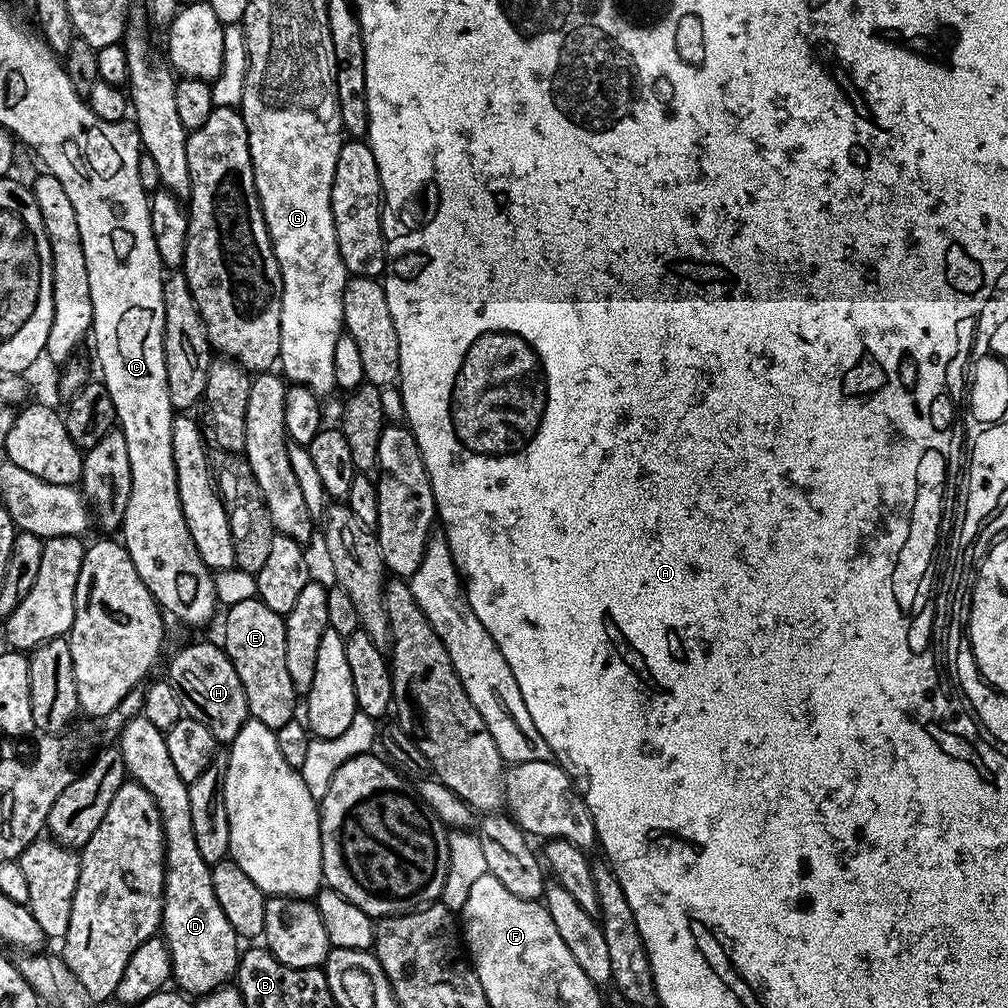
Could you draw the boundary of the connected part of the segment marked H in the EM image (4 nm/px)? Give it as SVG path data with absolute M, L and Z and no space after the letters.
M188 644L168 664L168 677L166 683L172 689L175 703L180 703L180 708L189 720L202 722L206 730L221 745L231 745L232 739L242 730L242 726L250 717L248 715L248 703L246 702L246 690L242 690L242 678L238 678L238 670L234 670L234 662L230 662L223 647L216 644Z

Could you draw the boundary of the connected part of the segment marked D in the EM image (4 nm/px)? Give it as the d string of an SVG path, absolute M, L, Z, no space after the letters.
M144 714L123 721L118 747L124 759L124 771L151 796L160 811L164 827L164 905L159 931L172 955L172 980L185 993L199 998L215 988L223 988L236 975L238 951L236 931L230 926L214 894L212 868L198 854L194 842L194 824L190 822L188 784L178 778L165 733Z

